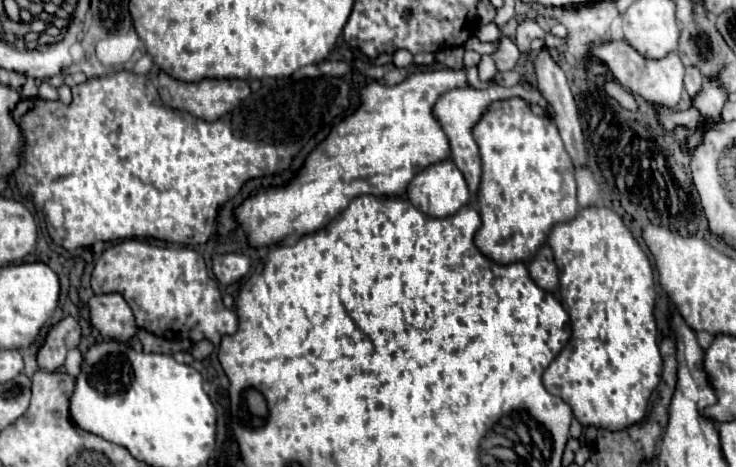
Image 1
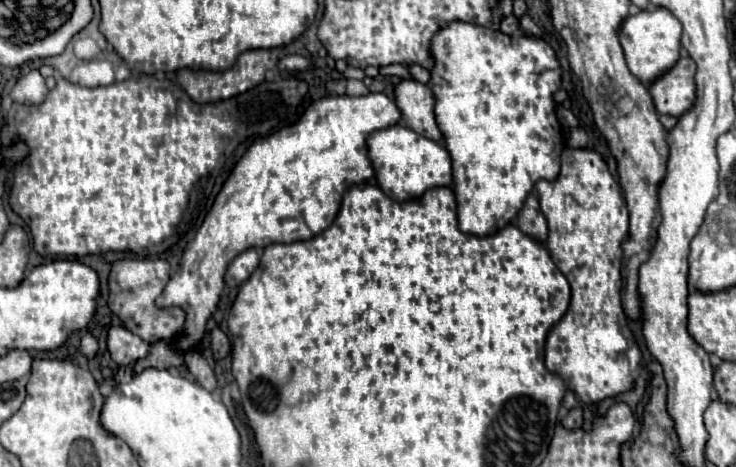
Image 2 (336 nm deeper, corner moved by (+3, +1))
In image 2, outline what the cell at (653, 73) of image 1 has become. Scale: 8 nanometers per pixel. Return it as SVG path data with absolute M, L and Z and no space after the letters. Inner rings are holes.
M681 58L667 74L649 86L659 114L683 116L695 102L695 62Z

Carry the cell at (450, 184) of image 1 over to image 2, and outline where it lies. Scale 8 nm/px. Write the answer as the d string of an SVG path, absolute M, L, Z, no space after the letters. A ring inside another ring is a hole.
M401 124L371 132L367 136L367 154L375 170L377 186L397 202L419 198L425 190L433 186L449 186L453 180L447 148Z

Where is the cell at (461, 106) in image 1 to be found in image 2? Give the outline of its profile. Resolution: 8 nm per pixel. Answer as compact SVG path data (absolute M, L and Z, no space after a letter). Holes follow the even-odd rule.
M401 80L395 86L395 104L401 112L401 124L425 138L441 142L441 132L433 114L435 100L425 84L417 80Z

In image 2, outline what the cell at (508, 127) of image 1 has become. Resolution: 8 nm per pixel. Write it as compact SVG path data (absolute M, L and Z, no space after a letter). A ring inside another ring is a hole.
M451 22L431 38L435 60L427 86L435 98L435 118L445 148L453 162L453 192L457 200L459 230L475 236L489 236L507 226L521 210L537 178L555 180L559 174L563 136L555 114L553 94L561 86L561 66L555 50L535 36L507 36L501 30Z

